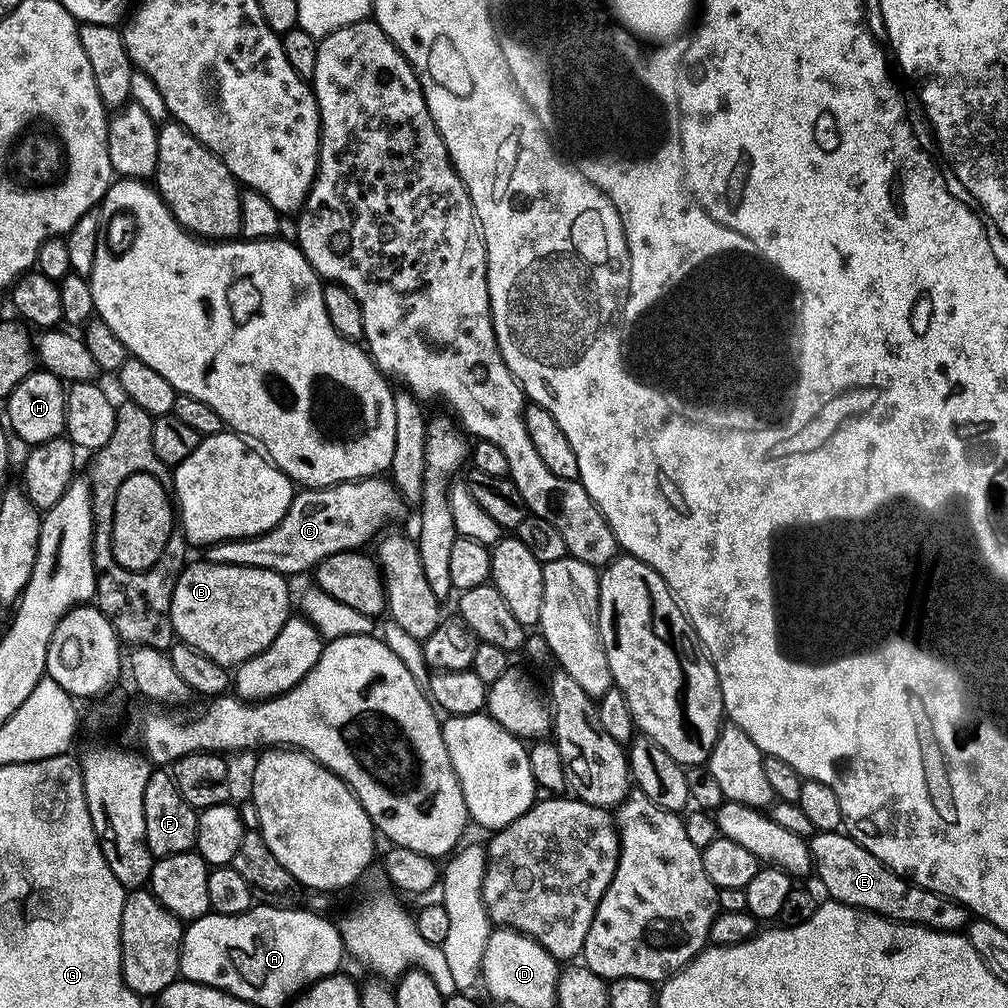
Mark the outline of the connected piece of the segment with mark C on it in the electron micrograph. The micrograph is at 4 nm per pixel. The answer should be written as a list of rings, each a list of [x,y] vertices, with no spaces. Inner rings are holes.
[[[380,474],[367,476],[365,480],[348,480],[331,488],[304,488],[293,495],[290,510],[269,532],[207,545],[206,560],[209,564],[274,570],[285,578],[293,578],[299,572],[311,573],[322,558],[364,546],[372,535],[375,537],[381,531],[383,524],[399,518],[400,506],[400,492],[391,479]]]

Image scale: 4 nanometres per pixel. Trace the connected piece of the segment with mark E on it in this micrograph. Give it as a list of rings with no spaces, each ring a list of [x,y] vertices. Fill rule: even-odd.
[[[843,831],[816,832],[808,840],[808,849],[812,852],[814,876],[828,891],[827,899],[837,900],[851,908],[860,908],[863,912],[873,912],[875,916],[884,916],[888,920],[921,924],[939,932],[960,932],[970,919],[967,908],[899,876]]]

